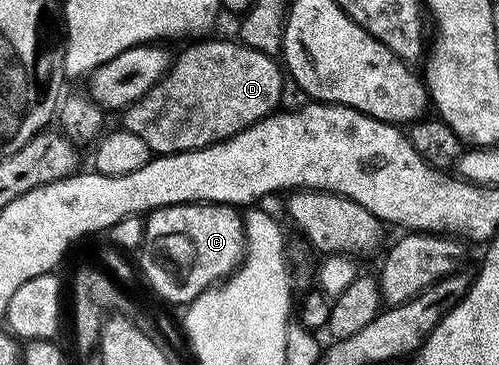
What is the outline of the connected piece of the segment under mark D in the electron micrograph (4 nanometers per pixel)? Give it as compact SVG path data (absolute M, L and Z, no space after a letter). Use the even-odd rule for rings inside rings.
M211 39L191 42L176 60L174 57L163 79L158 80L142 98L122 113L122 127L137 134L137 138L145 142L148 153L168 156L174 152L188 152L215 144L219 140L228 140L241 130L253 126L258 120L264 120L280 107L285 72L280 61L279 64L275 61L274 55L258 52L256 48L248 48L246 44L234 39Z

